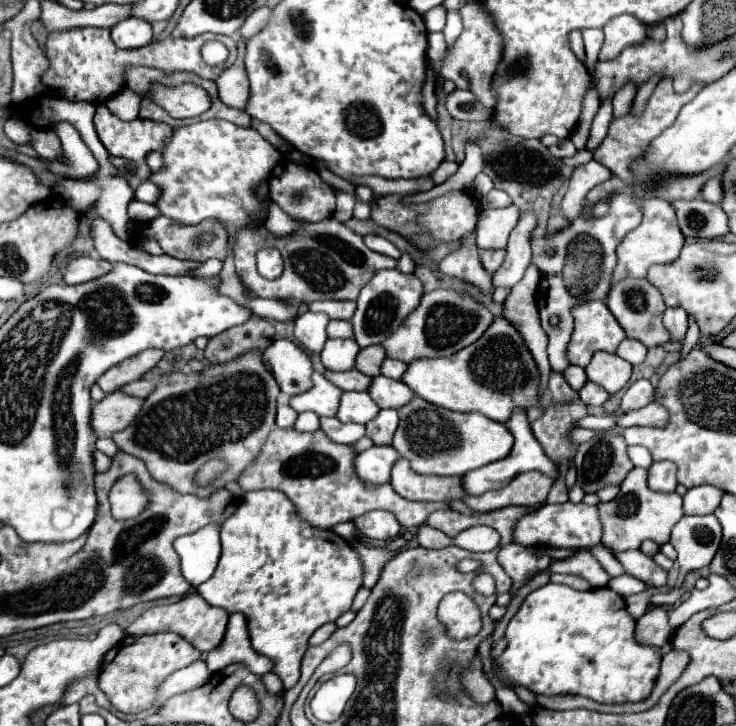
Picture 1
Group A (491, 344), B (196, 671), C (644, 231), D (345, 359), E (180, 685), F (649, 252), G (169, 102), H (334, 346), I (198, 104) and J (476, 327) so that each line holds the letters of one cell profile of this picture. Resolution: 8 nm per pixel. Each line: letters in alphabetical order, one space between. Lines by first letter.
A
B E
C F
D H
G I
J

